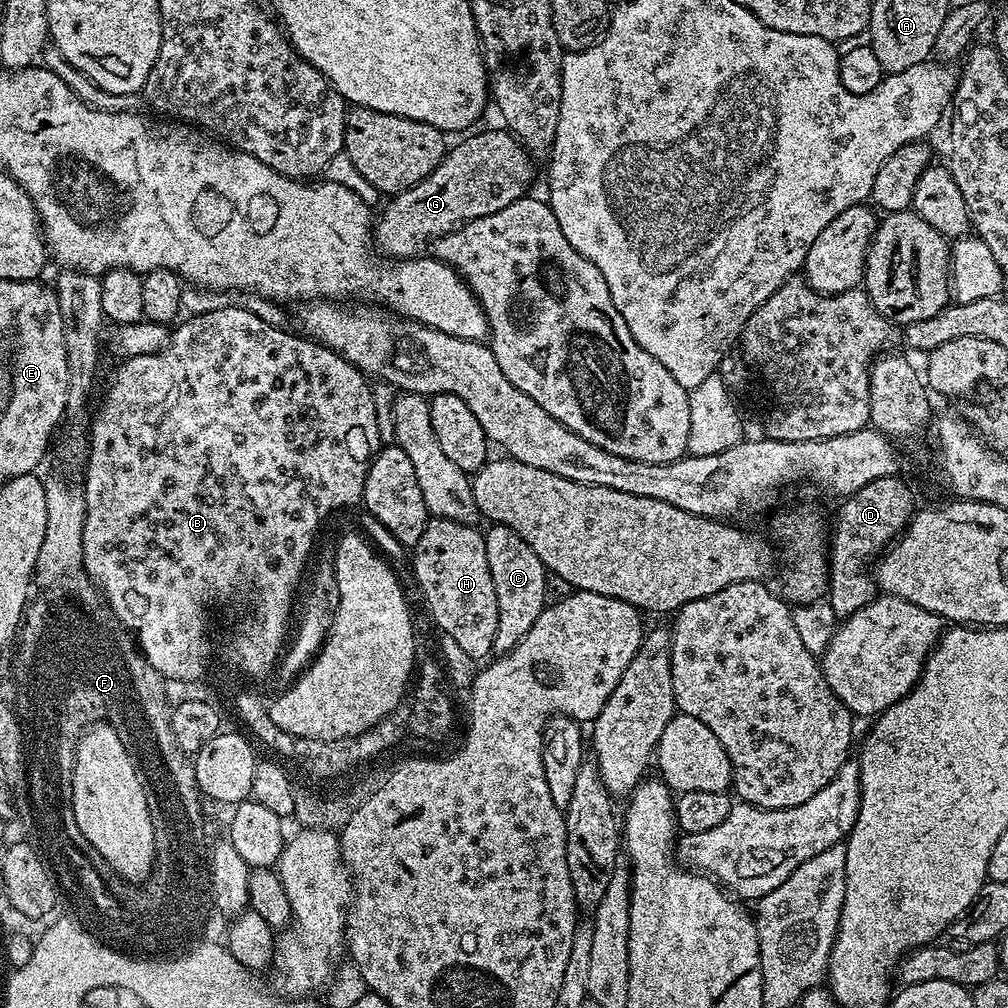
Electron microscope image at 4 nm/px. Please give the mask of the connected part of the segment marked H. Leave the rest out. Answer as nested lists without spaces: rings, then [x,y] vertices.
[[[433,519],[411,552],[412,572],[428,603],[428,612],[432,615],[433,622],[441,628],[439,631],[443,635],[458,642],[459,654],[470,654],[472,660],[480,662],[493,655],[494,634],[498,630],[498,598],[494,594],[494,578],[490,578],[490,562],[486,562],[484,532],[478,529],[479,527],[462,522]]]

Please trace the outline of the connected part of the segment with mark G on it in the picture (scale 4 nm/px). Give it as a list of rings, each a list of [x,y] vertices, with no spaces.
[[[500,128],[465,135],[461,144],[453,148],[451,145],[445,151],[440,165],[422,182],[389,199],[392,201],[374,220],[374,244],[381,253],[385,252],[385,257],[392,260],[415,257],[419,244],[427,245],[438,236],[486,214],[494,214],[510,206],[510,202],[529,195],[534,161],[511,132]]]

